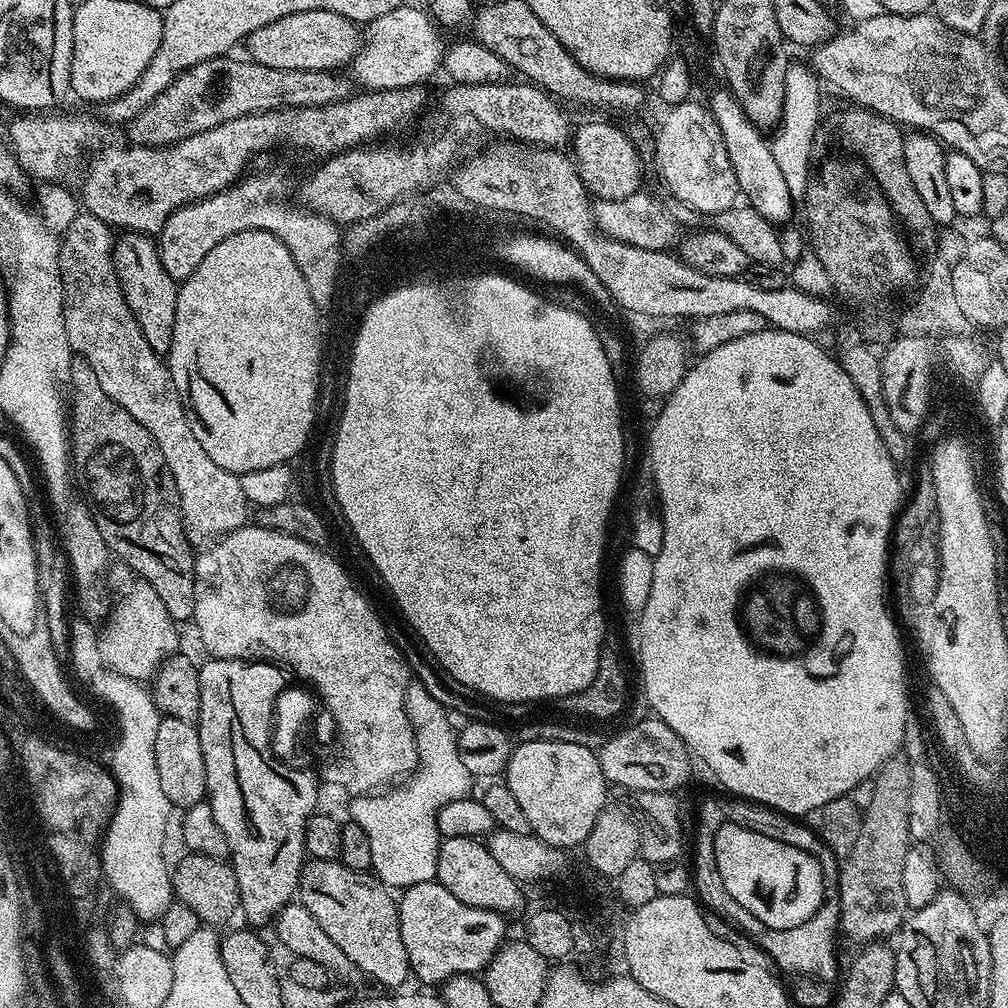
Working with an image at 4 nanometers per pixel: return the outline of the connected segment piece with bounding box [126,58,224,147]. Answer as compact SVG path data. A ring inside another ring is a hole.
M215 58L207 59L206 62L200 62L188 68L186 72L180 73L162 94L158 94L158 97L148 104L142 115L129 121L126 130L130 132L131 143L144 144L148 147L167 147L224 123L215 97L210 97L210 87L215 80L217 83L221 67L222 62Z

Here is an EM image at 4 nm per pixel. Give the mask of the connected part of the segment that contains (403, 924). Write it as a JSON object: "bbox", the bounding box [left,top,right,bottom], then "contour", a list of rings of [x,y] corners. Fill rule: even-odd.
{"bbox":[398,879,509,986],"contour":[[[437,879],[405,888],[401,896],[404,897],[399,897],[398,907],[402,942],[415,979],[417,976],[424,984],[440,986],[452,976],[483,973],[509,935],[501,913],[458,902],[458,898],[454,898]]]}

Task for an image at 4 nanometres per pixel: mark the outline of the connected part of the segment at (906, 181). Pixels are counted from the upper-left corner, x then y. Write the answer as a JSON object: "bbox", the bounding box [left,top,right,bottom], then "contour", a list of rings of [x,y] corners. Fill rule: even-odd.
{"bbox":[847,106,931,230],"contour":[[[856,106],[847,111],[854,124],[854,138],[859,141],[862,152],[865,152],[865,165],[871,177],[878,183],[885,194],[895,217],[901,222],[920,230],[931,225],[929,215],[926,213],[926,206],[918,195],[918,190],[913,186],[904,164],[904,132],[895,121],[887,117],[879,116],[863,106]]]}

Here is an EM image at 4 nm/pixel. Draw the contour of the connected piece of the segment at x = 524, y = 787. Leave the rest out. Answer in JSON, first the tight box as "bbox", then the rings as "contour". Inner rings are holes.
{"bbox":[506,740,610,850],"contour":[[[525,740],[517,743],[512,749],[512,756],[508,759],[506,783],[510,794],[518,798],[518,806],[522,806],[528,819],[529,829],[542,842],[561,850],[579,849],[590,834],[590,830],[594,830],[594,822],[598,814],[609,803],[610,785],[602,774],[600,757],[587,744],[549,740]]]}

